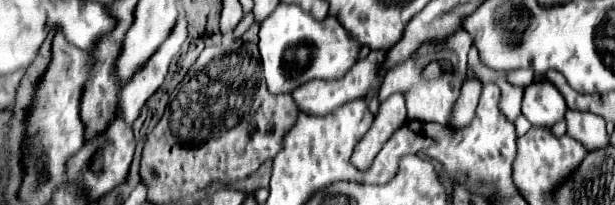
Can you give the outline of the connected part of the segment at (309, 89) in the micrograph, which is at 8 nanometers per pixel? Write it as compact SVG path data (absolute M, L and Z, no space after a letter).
M371 50L371 54L363 60L359 60L349 74L345 74L341 80L311 80L309 84L301 84L301 88L297 86L291 96L297 102L297 106L301 108L301 112L305 114L315 114L315 116L325 116L331 110L339 108L341 104L355 100L355 98L367 98L367 96L375 96L377 88L379 88L379 78L377 78L377 68L383 62L385 52L383 50Z

